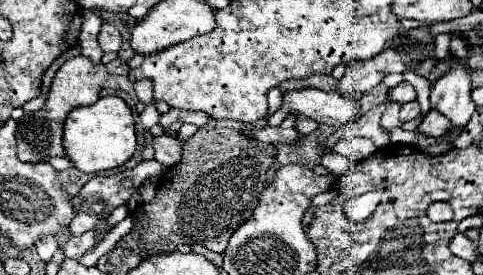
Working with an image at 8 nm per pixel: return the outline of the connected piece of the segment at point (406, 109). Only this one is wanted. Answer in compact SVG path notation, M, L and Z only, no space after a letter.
M417 101L401 107L401 121L411 121L411 119L417 119L419 115L421 115L421 107L419 107Z

